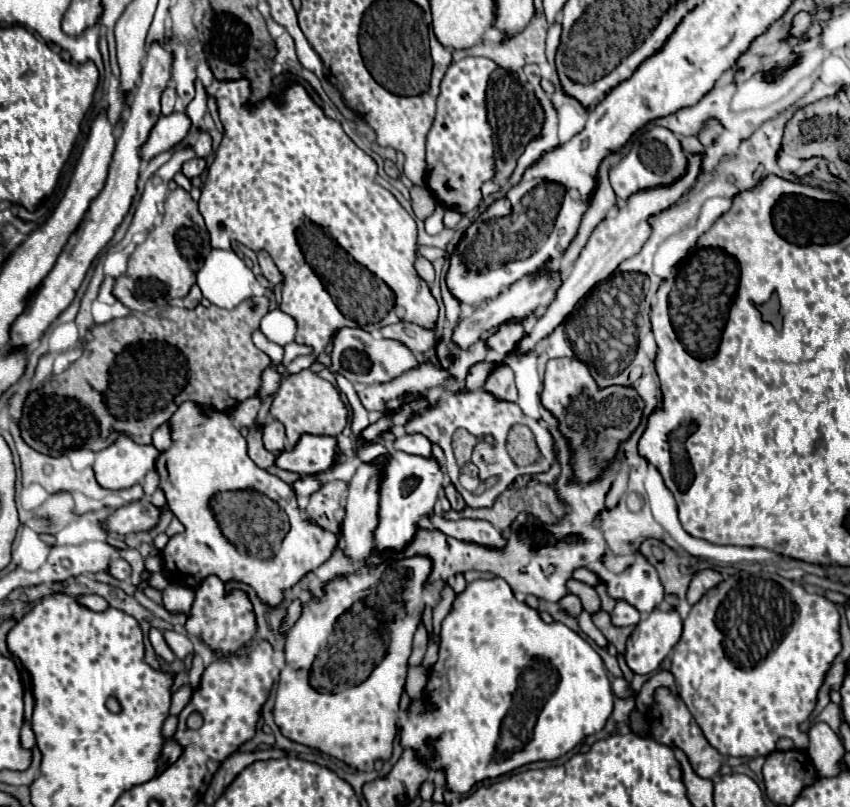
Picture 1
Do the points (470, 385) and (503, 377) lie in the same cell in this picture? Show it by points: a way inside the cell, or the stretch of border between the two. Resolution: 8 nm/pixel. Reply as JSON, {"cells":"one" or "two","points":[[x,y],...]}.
{"cells":"two","points":[[484,387],[484,384],[488,381],[489,375],[501,363]]}

